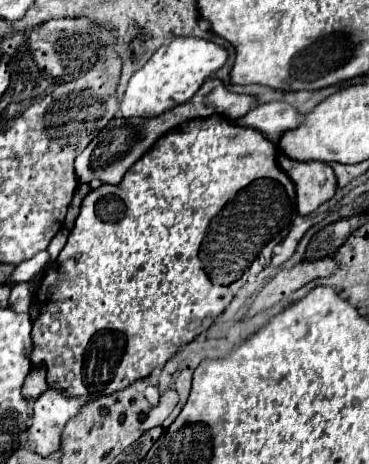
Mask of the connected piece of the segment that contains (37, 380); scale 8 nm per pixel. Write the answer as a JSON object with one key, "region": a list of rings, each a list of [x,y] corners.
{"region":[[[35,364],[31,366],[31,372],[25,380],[25,398],[37,398],[37,394],[41,394],[41,390],[45,390],[45,366],[43,364]]]}

